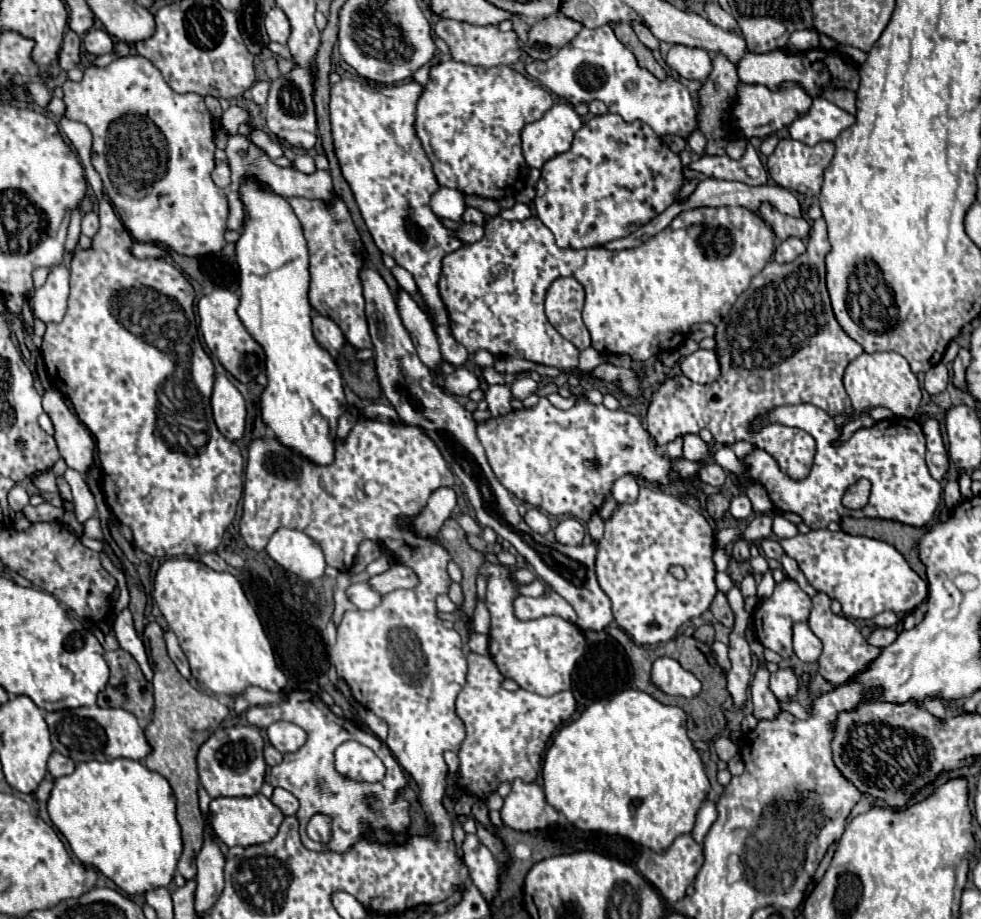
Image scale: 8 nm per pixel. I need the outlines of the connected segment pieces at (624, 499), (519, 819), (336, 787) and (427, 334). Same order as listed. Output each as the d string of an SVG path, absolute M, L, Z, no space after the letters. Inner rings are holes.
M625 475L625 477L617 479L611 493L617 499L617 503L633 503L637 499L637 495L639 495L637 479L633 475Z
M515 779L511 793L505 797L501 819L507 827L519 831L535 831L555 825L559 813L557 809L547 805L543 789L537 783L525 783L521 779Z
M291 691L281 703L249 707L245 717L247 717L249 725L253 725L257 729L267 729L273 721L293 721L295 725L299 725L301 729L307 731L305 745L295 753L285 753L283 761L279 765L271 767L271 771L269 771L269 783L273 787L283 787L299 799L299 811L295 817L299 819L301 841L307 849L347 853L359 839L363 839L363 835L371 833L375 829L387 829L391 833L403 833L409 829L409 825L411 825L409 801L403 795L399 795L399 791L405 789L407 781L405 781L403 769L391 755L389 747L383 741L379 741L375 735L357 727L353 721L333 715L331 709L321 701L319 695L315 695L311 691ZM349 739L359 741L359 743L367 745L369 749L373 749L375 755L385 763L387 773L385 773L383 781L359 783L359 781L341 777L337 773L335 763L333 763L333 751L343 741L349 741ZM331 777L341 777L341 779L331 779ZM313 813L323 813L331 819L331 839L327 845L313 843L305 833L305 827L307 827L309 819L313 817Z
M397 287L395 293L395 301L397 301L397 309L399 315L403 319L405 329L409 331L419 359L429 367L435 369L441 363L441 351L439 351L439 343L437 343L437 335L435 329L427 317L427 313L415 303L415 299L401 287Z

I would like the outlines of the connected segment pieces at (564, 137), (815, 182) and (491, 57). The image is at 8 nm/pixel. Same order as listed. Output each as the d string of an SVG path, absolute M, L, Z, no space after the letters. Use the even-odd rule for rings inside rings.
M555 103L539 121L523 129L523 155L529 167L541 169L543 163L571 149L575 129L581 129L583 117L567 103Z
M781 139L779 145L775 147L773 155L769 155L767 169L777 185L781 185L785 189L793 189L797 193L803 193L807 197L813 197L813 195L819 195L823 171L825 171L825 167L829 167L833 153L835 153L835 145L827 143L827 141L809 147L809 145L795 141L795 139Z
M441 19L435 25L435 33L449 45L453 59L461 61L461 63L479 65L479 67L495 67L495 65L513 65L521 57L521 51L517 47L517 35L513 31L501 33L493 25L479 27L479 25L471 25L471 23L453 21L453 19Z

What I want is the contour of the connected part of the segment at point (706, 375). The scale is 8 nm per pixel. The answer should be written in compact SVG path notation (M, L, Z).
M699 349L681 361L681 371L693 383L713 383L719 377L719 361L715 351Z

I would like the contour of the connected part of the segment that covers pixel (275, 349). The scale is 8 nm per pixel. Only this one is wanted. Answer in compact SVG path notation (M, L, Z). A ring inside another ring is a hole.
M245 177L241 187L241 201L245 207L245 221L241 235L235 243L235 257L239 265L239 285L241 285L241 305L237 309L239 319L247 327L249 335L265 351L265 373L267 385L261 393L261 417L267 427L273 429L275 439L291 449L295 455L307 459L315 465L331 465L335 459L335 437L337 419L347 411L347 401L343 393L343 379L333 361L333 357L315 341L311 331L311 311L307 291L309 291L309 251L303 237L301 223L293 213L285 197L265 189L259 181Z

